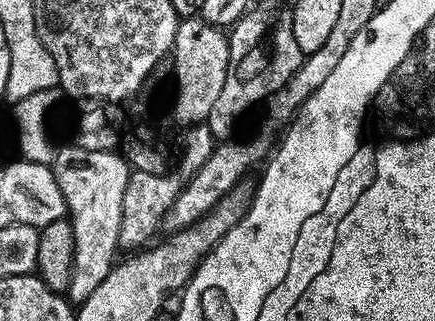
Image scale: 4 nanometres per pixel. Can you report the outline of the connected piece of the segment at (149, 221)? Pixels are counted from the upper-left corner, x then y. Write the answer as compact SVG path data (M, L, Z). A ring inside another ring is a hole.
M209 123L196 124L189 129L186 136L186 149L182 152L182 161L177 161L175 174L146 174L137 171L131 171L128 178L128 186L124 186L124 206L120 214L120 238L118 247L122 250L142 250L155 239L154 235L158 232L158 227L163 227L166 211L174 204L182 189L185 188L187 180L197 172L204 162L214 152L216 147L216 138L210 133ZM150 240L150 241L149 241ZM130 248L130 249L126 249Z

